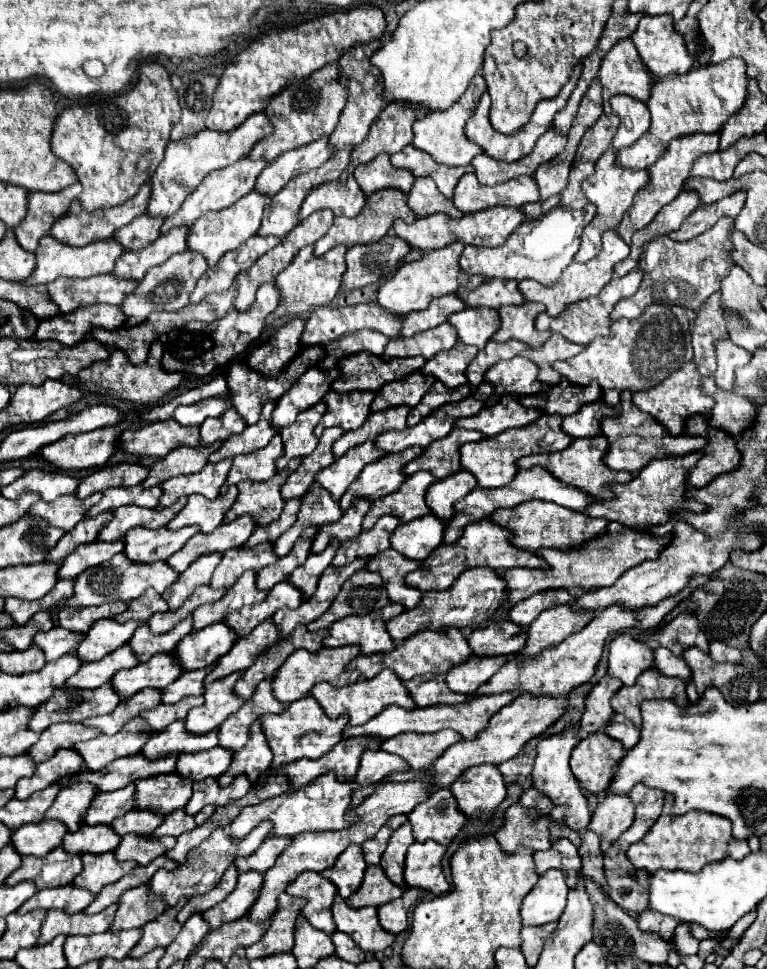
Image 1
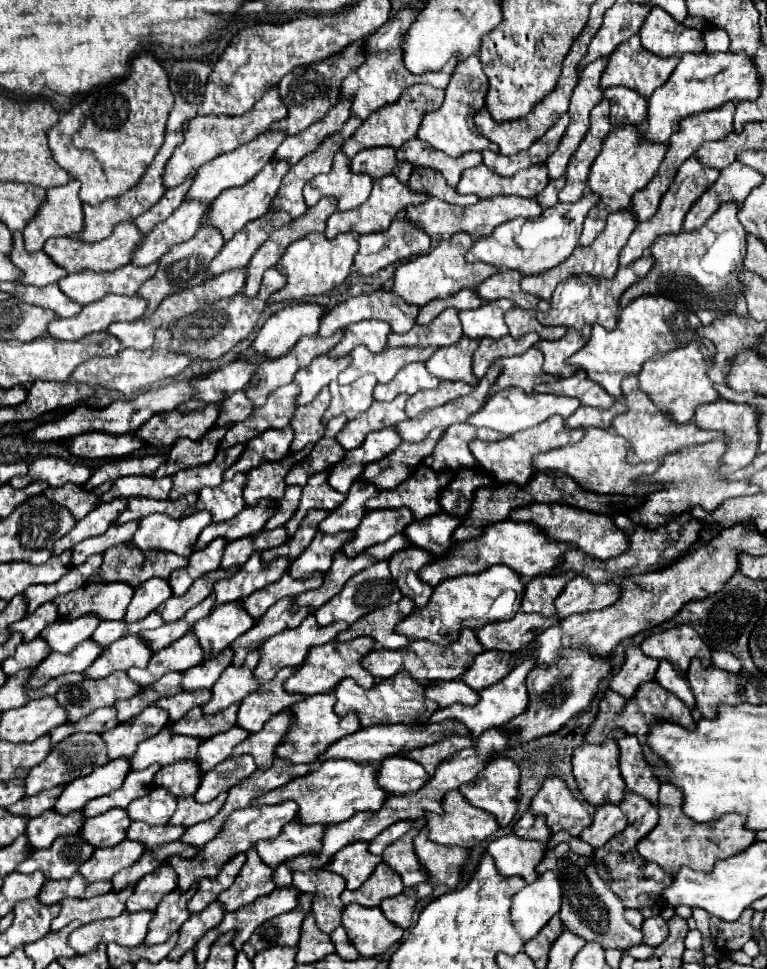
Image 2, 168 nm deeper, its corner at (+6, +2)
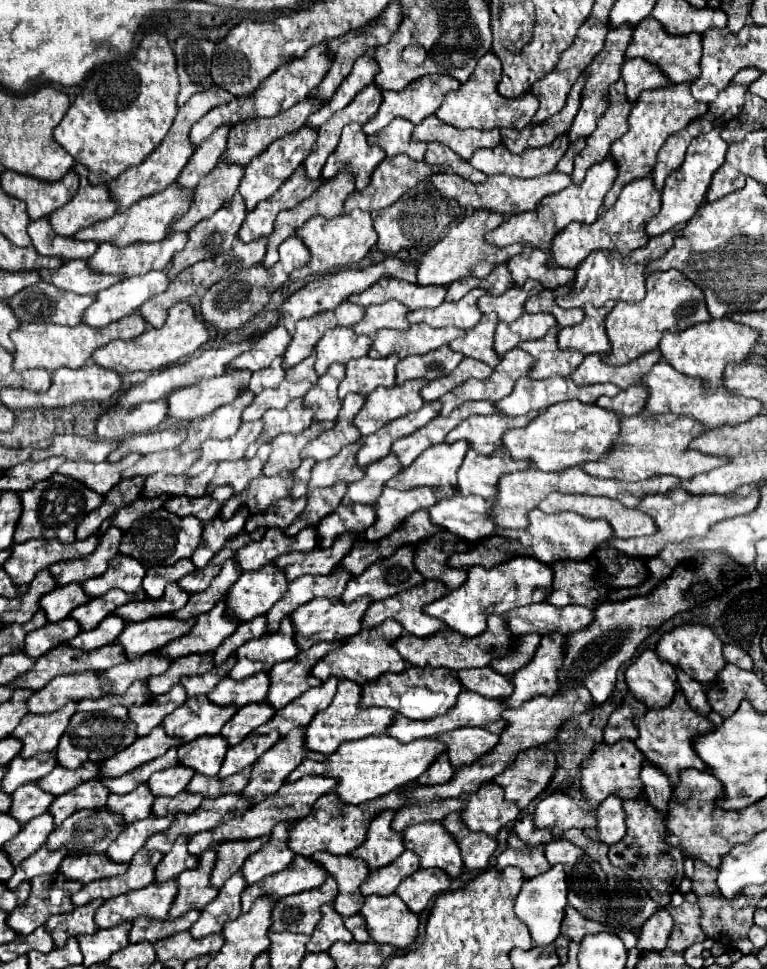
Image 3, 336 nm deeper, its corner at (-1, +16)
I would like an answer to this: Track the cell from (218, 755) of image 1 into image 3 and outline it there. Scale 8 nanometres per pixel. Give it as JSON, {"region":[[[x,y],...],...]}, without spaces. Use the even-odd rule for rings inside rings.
{"region":[[[251,702],[245,704],[243,708],[237,710],[237,714],[233,716],[233,720],[229,720],[229,724],[223,728],[223,736],[229,740],[229,744],[239,744],[245,736],[249,736],[255,728],[259,728],[261,724],[269,722],[275,714],[275,708],[271,708],[271,704],[265,702]]]}

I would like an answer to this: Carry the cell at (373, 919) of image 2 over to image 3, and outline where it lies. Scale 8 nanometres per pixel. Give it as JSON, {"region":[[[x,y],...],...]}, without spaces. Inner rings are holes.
{"region":[[[367,896],[359,912],[375,942],[407,948],[417,938],[419,916],[413,914],[399,896]]]}

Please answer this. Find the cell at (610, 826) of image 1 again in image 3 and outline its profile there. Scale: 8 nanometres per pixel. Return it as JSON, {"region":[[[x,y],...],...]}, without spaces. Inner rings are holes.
{"region":[[[609,796],[597,808],[597,838],[599,842],[613,846],[625,836],[625,812],[623,802],[617,796]]]}

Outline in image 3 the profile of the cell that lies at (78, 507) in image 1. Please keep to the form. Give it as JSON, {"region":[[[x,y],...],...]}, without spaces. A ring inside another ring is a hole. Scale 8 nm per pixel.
{"region":[[[67,460],[59,466],[59,472],[81,480],[83,484],[87,484],[87,488],[91,488],[103,496],[121,480],[121,466],[111,464],[111,462],[95,464],[95,462],[71,462],[71,460]]]}

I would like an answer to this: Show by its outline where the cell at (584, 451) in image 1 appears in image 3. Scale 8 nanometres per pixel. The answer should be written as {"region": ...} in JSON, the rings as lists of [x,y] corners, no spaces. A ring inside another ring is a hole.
{"region":[[[637,414],[637,416],[623,416],[621,418],[621,434],[619,440],[609,456],[605,456],[599,462],[583,464],[581,468],[595,476],[595,478],[611,478],[611,480],[623,480],[623,482],[637,482],[645,480],[657,474],[673,474],[681,480],[689,480],[701,472],[719,468],[727,464],[727,458],[719,456],[707,456],[699,450],[691,450],[689,444],[703,432],[703,424],[699,424],[691,416],[671,416],[671,414]]]}

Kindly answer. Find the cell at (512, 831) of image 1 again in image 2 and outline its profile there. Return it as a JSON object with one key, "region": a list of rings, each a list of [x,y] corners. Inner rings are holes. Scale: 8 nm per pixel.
{"region":[[[506,834],[504,838],[492,840],[488,844],[488,854],[494,858],[494,864],[502,876],[524,876],[524,880],[530,884],[536,880],[536,866],[544,858],[544,844],[540,840],[526,840],[512,834]]]}

